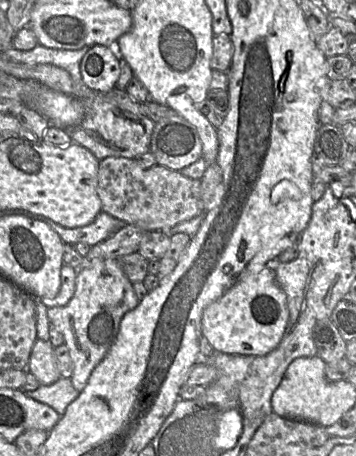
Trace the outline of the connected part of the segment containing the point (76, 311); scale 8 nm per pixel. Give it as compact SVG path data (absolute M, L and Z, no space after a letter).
M117 259L95 262L77 270L75 293L63 307L47 309L51 326L62 333L74 364L73 386L81 392L87 385L94 368L104 359L115 342L123 316L139 304L133 283L124 274Z

